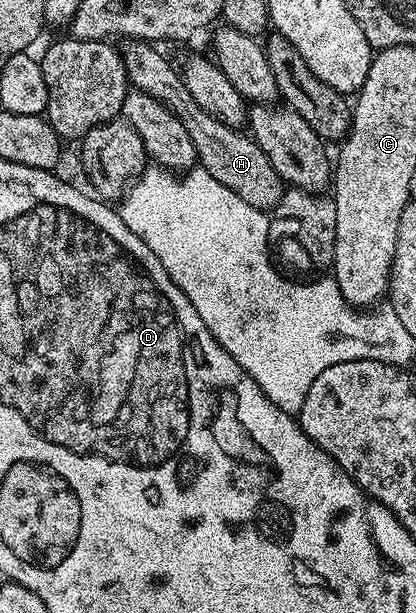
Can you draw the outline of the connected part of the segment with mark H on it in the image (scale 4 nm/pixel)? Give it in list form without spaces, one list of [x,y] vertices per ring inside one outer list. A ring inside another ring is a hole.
[[[127,38],[123,43],[125,44],[121,44],[120,50],[129,86],[133,90],[156,97],[171,113],[180,117],[198,154],[197,166],[212,173],[212,177],[216,177],[220,185],[228,185],[228,189],[232,189],[236,197],[248,201],[248,205],[265,212],[277,207],[284,184],[280,173],[272,169],[272,161],[264,157],[264,149],[260,149],[260,145],[256,145],[256,141],[245,130],[224,125],[224,121],[216,121],[216,117],[204,113],[204,109],[200,109],[200,105],[192,101],[192,93],[188,93],[176,67],[154,48],[157,46],[153,42]]]

